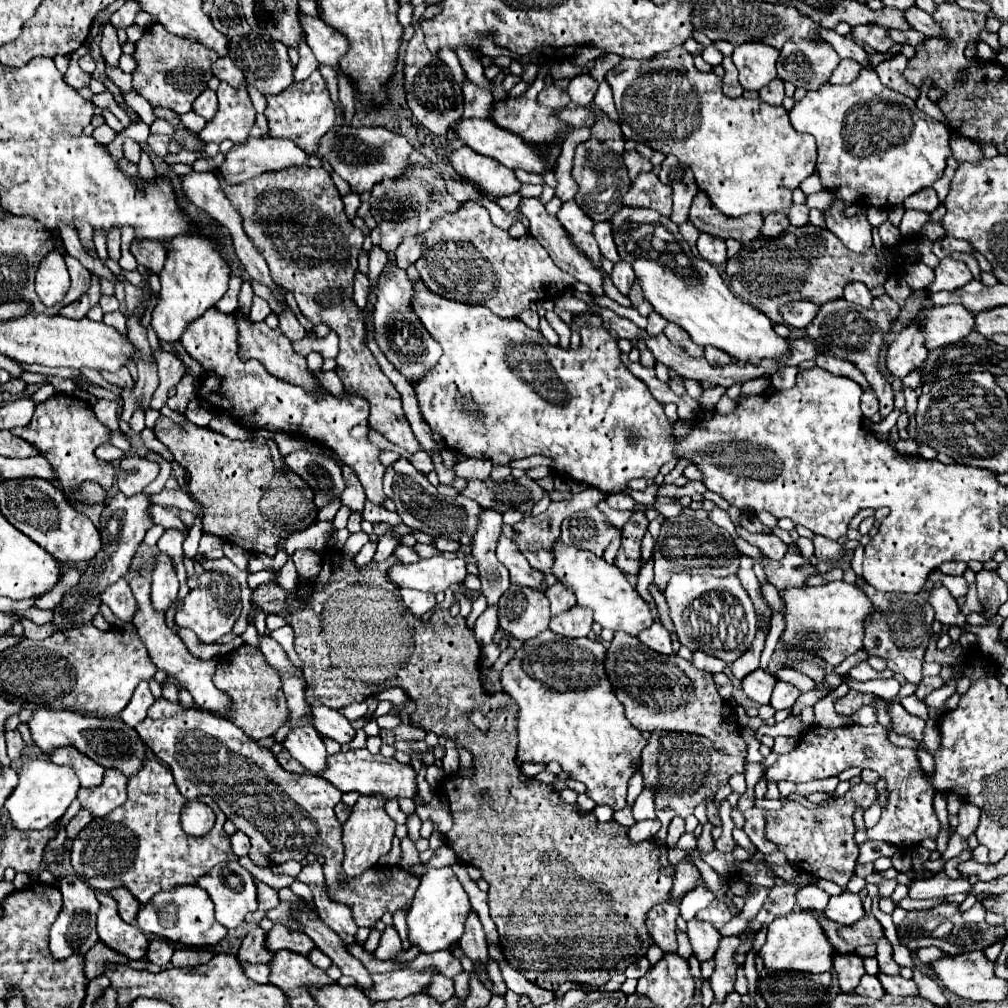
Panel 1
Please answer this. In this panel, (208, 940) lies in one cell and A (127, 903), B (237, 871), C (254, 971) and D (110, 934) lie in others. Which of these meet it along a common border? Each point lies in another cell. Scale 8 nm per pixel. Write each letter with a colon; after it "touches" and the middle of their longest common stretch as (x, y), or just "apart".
A: touches (136, 914)
B: touches (213, 906)
C: apart
D: touches (140, 929)

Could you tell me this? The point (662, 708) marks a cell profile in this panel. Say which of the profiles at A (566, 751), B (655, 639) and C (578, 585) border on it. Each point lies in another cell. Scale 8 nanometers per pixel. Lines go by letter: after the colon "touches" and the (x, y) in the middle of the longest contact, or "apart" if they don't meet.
A: touches (615, 694)
B: touches (652, 649)
C: touches (626, 632)

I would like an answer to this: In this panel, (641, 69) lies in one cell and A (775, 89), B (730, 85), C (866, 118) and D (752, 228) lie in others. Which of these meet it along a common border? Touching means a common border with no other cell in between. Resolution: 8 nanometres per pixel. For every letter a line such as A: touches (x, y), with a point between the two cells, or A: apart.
A: touches (768, 103)
B: touches (725, 94)
C: touches (805, 133)
D: touches (723, 212)

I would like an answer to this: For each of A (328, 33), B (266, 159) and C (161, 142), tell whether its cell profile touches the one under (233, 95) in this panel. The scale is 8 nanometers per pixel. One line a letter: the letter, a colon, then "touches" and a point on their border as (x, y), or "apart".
A: apart
B: touches (244, 143)
C: apart

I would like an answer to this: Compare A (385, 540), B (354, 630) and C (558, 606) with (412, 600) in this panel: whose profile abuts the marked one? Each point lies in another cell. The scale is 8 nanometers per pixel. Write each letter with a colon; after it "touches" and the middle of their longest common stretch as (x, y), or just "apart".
A: apart
B: touches (407, 606)
C: apart

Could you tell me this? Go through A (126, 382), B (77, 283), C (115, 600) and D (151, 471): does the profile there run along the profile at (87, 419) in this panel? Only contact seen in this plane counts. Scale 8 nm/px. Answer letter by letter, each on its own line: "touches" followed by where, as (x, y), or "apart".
A: apart
B: apart
C: apart
D: touches (114, 471)

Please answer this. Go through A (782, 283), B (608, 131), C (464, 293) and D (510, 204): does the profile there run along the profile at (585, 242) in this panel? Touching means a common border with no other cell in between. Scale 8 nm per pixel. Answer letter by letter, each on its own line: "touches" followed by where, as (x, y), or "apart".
A: apart
B: touches (583, 211)
C: apart
D: apart

